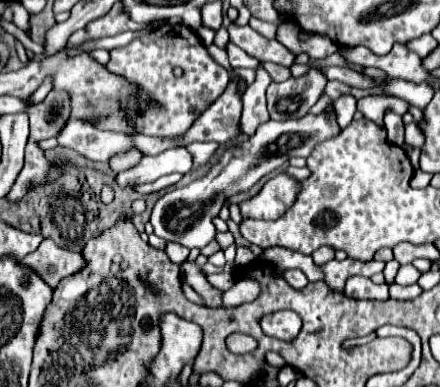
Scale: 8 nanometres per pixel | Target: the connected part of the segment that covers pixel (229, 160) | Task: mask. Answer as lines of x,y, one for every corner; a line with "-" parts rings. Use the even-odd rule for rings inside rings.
325,113
317,117
305,115
301,119
291,119
291,121
263,123
253,137
249,137
239,145
227,147
227,151
219,157
219,161
209,169
205,177
195,179
187,187
165,193
155,203
151,213
151,225
155,229
155,235
189,249
203,249
207,243
215,239
217,231
213,219
219,217
219,211
229,197
249,191
255,183
259,183
259,179
281,167
291,157
307,157
317,143
337,135
339,131
341,129
337,121
329,119

